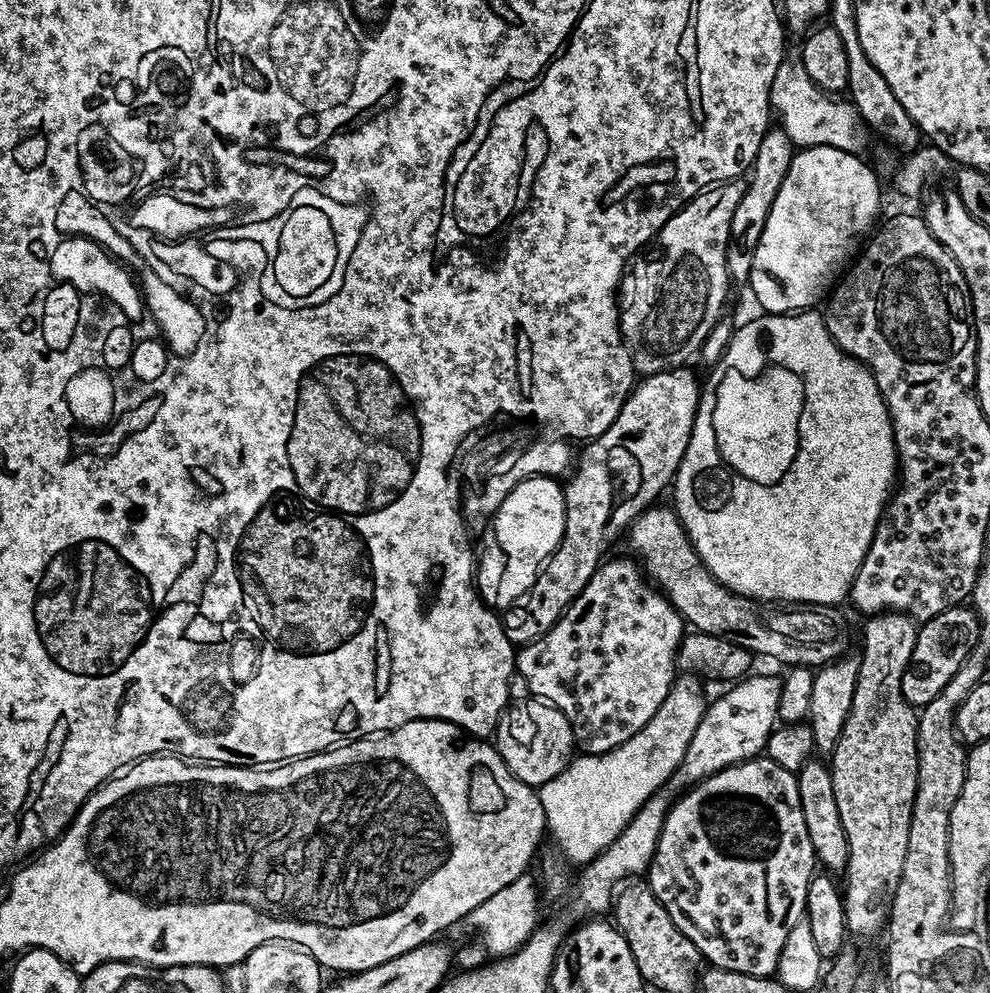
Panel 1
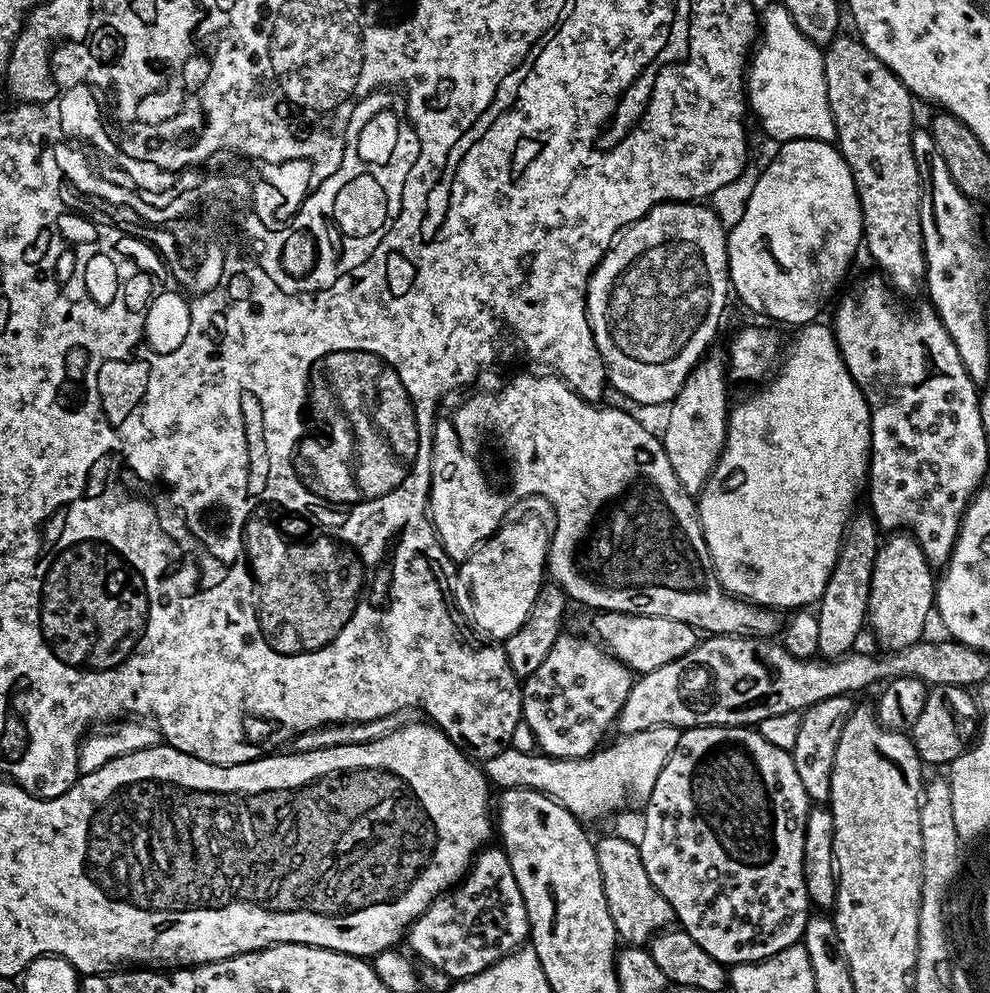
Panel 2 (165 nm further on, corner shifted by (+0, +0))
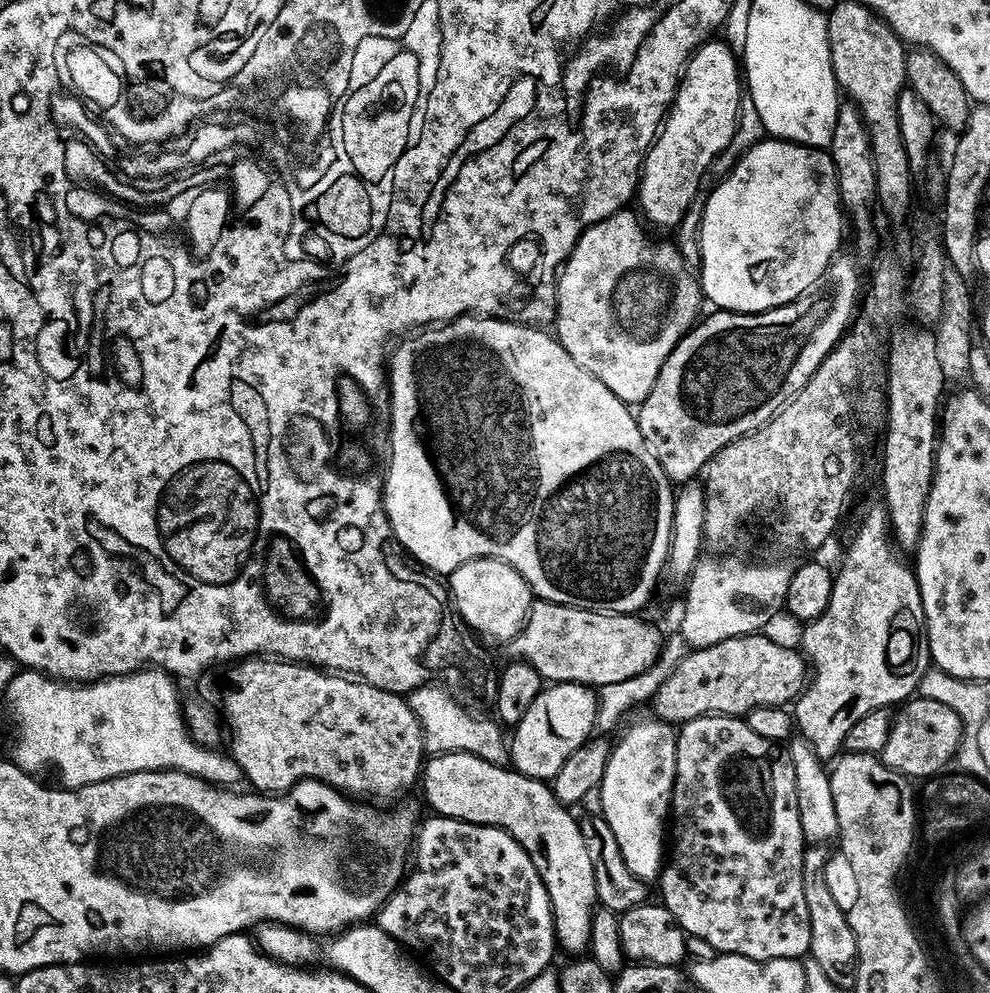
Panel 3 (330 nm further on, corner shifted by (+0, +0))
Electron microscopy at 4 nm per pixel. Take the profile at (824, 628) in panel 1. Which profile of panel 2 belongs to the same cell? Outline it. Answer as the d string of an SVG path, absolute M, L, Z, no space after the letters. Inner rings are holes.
M524 372L521 376L516 376L500 393L495 396L494 393L488 392L485 396L472 396L465 404L460 404L452 412L452 417L441 415L437 419L436 427L432 429L432 480L431 487L428 490L428 510L427 513L431 519L432 527L436 529L436 535L440 538L440 544L444 547L444 553L447 554L453 562L463 562L472 555L474 549L481 542L488 539L496 533L497 529L509 519L508 511L519 502L523 496L545 496L546 499L552 503L552 508L556 511L556 529L555 526L551 529L550 539L548 541L548 556L547 556L547 567L546 572L550 577L551 583L556 584L563 590L565 596L568 597L569 601L575 602L576 600L580 604L585 604L586 607L592 608L591 610L599 610L600 612L624 612L630 616L642 616L648 615L654 618L670 618L677 622L688 623L690 627L699 630L704 634L715 634L717 636L763 636L765 638L772 638L781 631L782 628L782 616L777 609L766 608L762 604L754 604L743 598L737 598L727 592L724 587L720 584L720 579L716 577L716 567L712 565L712 559L710 558L710 550L706 546L704 541L704 531L700 525L700 518L698 515L698 504L695 499L683 488L678 482L678 478L674 474L674 466L670 466L670 458L666 458L666 450L662 443L661 437L656 436L648 428L643 428L634 417L628 412L623 412L620 408L600 408L604 406L597 406L593 401L583 400L577 392L574 392L570 385L559 376L555 374L544 374L548 376L531 376L530 373Z

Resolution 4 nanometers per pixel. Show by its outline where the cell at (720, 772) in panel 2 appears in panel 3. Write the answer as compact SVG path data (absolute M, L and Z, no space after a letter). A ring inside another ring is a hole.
M713 714L711 716L699 716L693 720L685 720L679 725L676 732L676 773L674 774L674 786L672 787L672 806L670 809L670 847L666 852L666 859L661 867L658 877L658 885L660 884L660 896L664 907L670 910L670 914L676 923L684 929L689 937L697 936L704 944L709 944L716 954L727 954L729 956L745 956L751 960L773 960L774 958L804 958L809 955L811 946L811 926L810 926L810 910L807 909L805 891L803 889L803 858L806 849L806 841L802 834L802 822L798 822L798 794L794 790L794 766L790 762L787 751L777 741L762 738L762 734L754 734L754 730L750 730L750 726L741 717L738 716L722 716Z

